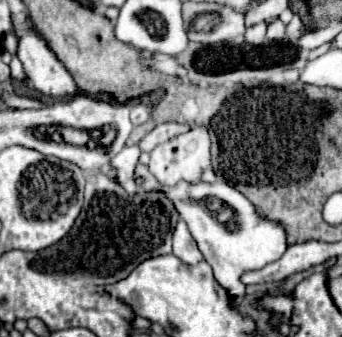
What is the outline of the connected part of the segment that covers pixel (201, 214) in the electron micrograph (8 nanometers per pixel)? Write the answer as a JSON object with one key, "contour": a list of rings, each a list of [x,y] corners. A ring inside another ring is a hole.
{"contour":[[[136,164],[134,170],[134,180],[142,180],[142,190],[146,192],[162,192],[166,194],[166,198],[174,204],[176,212],[180,214],[180,218],[188,224],[190,234],[194,236],[200,252],[204,254],[204,260],[212,266],[214,270],[214,278],[218,280],[220,286],[226,286],[226,290],[230,290],[230,294],[238,294],[238,298],[242,298],[246,294],[244,284],[240,282],[240,276],[246,270],[258,270],[264,268],[264,264],[270,264],[274,260],[278,260],[284,252],[286,252],[286,232],[282,230],[282,226],[274,226],[272,222],[266,222],[264,218],[260,218],[254,210],[254,206],[250,204],[250,200],[246,196],[242,196],[234,186],[216,180],[216,182],[178,182],[174,186],[164,186],[160,184],[146,166]],[[206,198],[218,198],[222,204],[226,204],[234,216],[234,228],[230,228],[226,222],[216,220],[216,216],[206,208]]]}

